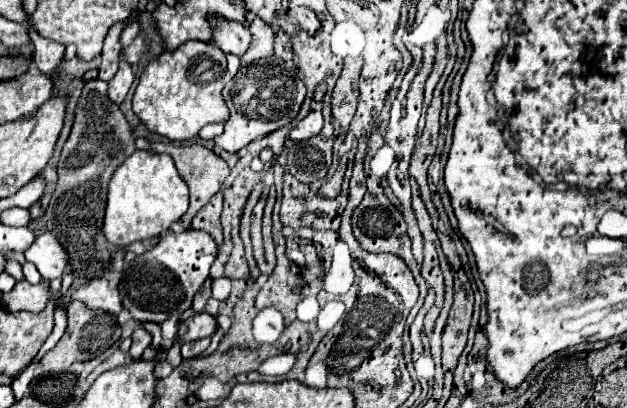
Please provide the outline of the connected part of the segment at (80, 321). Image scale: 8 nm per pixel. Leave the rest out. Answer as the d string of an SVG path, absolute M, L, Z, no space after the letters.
M72 301L68 305L68 329L62 335L62 339L56 343L54 349L50 349L40 359L40 369L44 373L58 373L68 371L74 361L88 361L98 357L102 351L106 351L114 341L120 339L120 327L116 325L114 317L102 309L88 309L84 301Z

